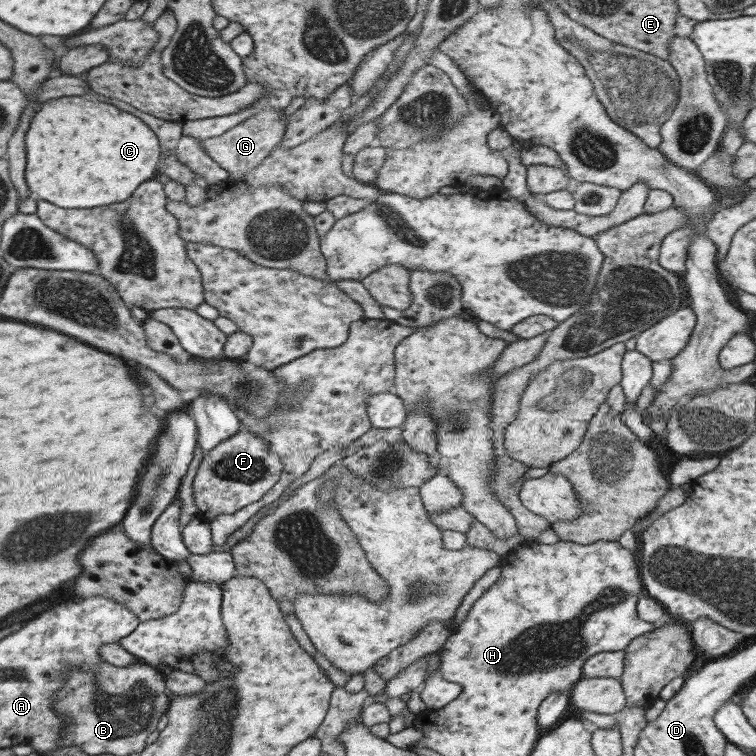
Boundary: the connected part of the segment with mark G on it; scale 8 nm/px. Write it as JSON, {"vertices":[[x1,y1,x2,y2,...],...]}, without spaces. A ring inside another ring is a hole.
{"vertices":[[265,107,253,115,249,115,247,119,243,119,241,123,233,126,223,134,199,139,201,147,205,154,209,155,219,167,227,171,227,180,243,181,243,173,257,167,269,152,277,147,283,132,285,132,285,122,287,117,283,117,281,109,271,109],[281,114,281,119,279,119]]}

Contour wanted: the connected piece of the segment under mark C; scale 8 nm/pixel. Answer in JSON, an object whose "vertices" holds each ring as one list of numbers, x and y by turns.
{"vertices":[[69,96,47,100,31,118,25,134,25,180,27,188,41,200,64,209,93,208,123,202,131,192,154,177,157,170,159,143,155,133,136,115,109,106,109,103,89,102,85,96]]}

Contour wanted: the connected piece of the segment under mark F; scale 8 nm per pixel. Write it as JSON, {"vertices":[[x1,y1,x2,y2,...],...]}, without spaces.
{"vertices":[[240,430,234,436,221,440,220,444,209,450,205,458,201,460,192,480,192,498,197,507,196,518,208,522,213,516,219,514,233,514,244,506,257,502,261,496,278,481,283,470,281,459,277,454,269,451,269,445,261,437]]}

